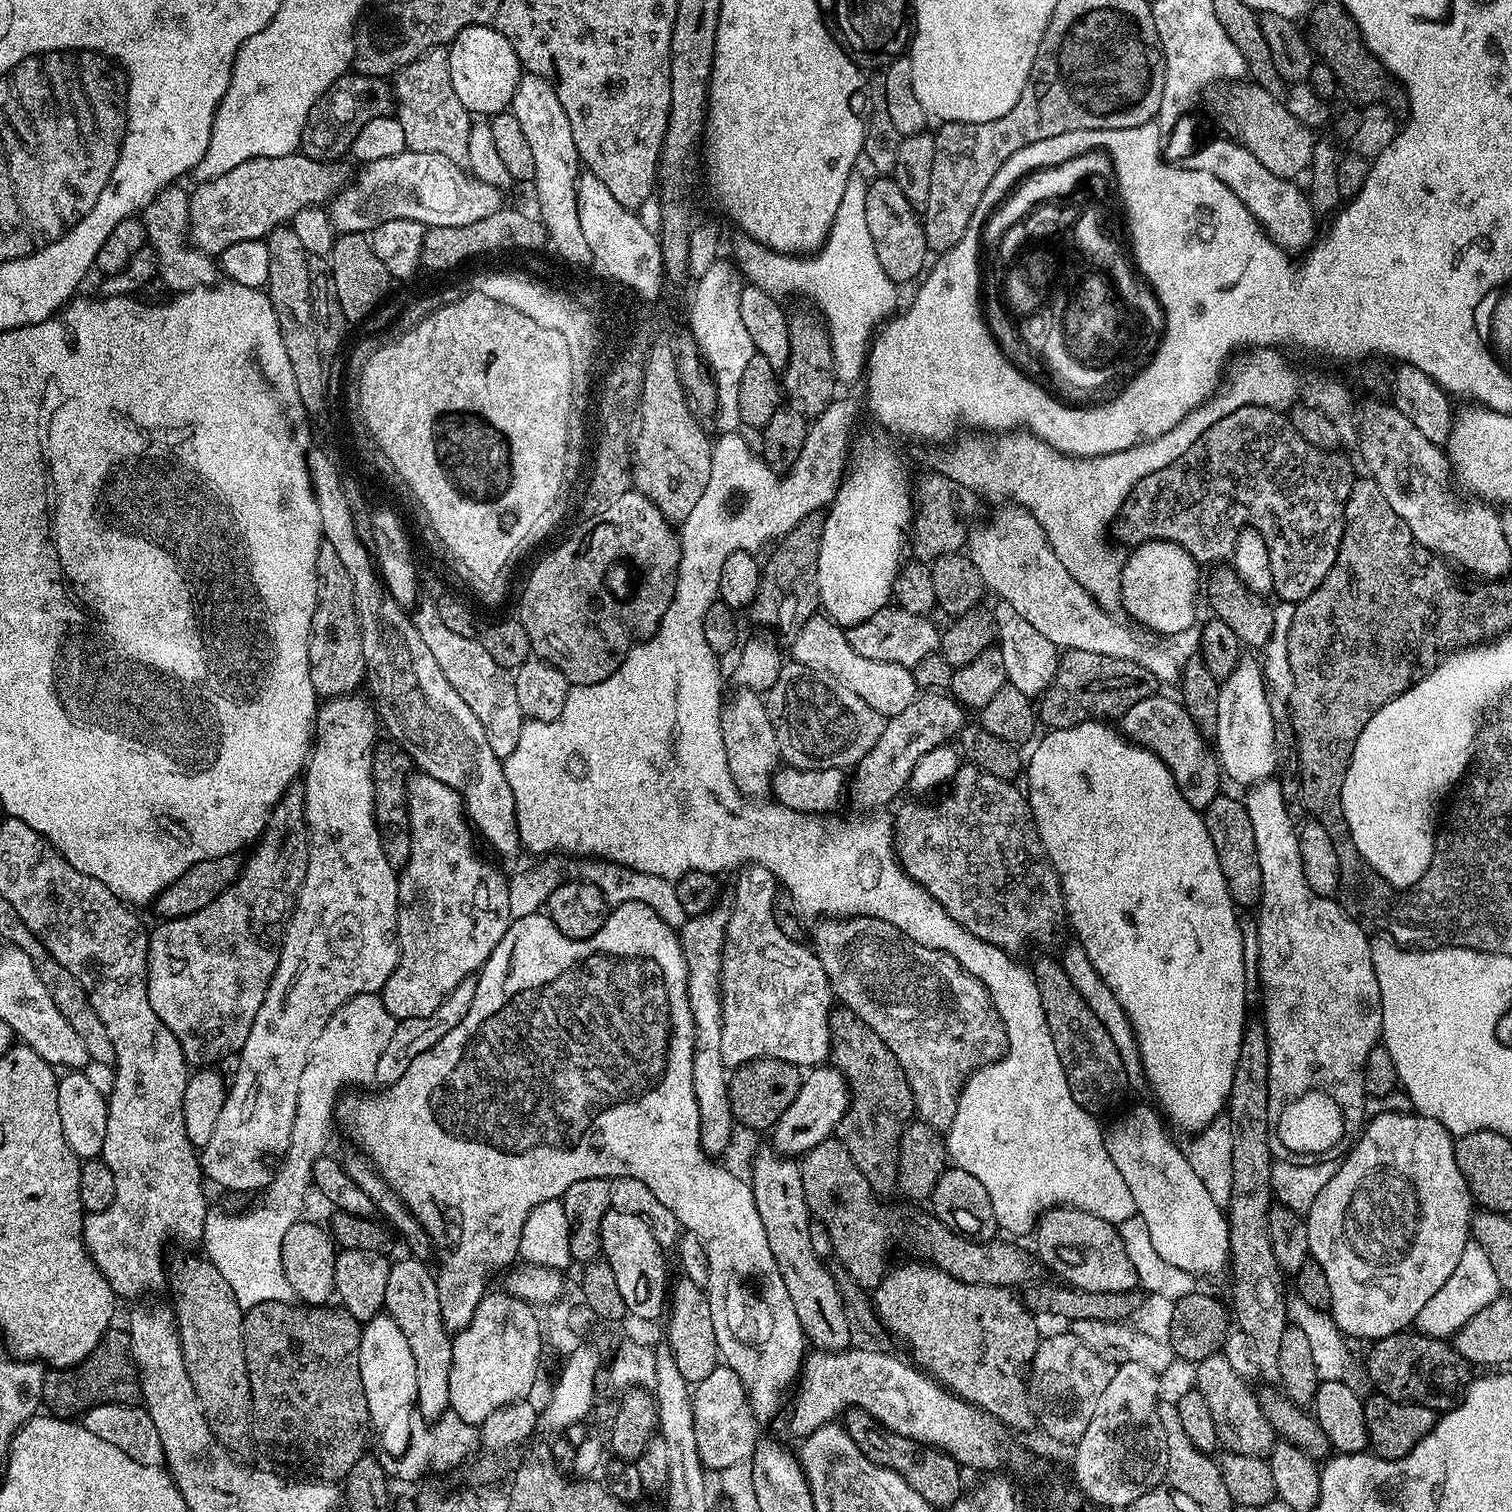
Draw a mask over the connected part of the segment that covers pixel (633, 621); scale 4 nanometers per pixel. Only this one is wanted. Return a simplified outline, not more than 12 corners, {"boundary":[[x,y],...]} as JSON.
{"boundary":[[627,490],[532,568],[520,625],[602,682],[674,598],[680,538]]}

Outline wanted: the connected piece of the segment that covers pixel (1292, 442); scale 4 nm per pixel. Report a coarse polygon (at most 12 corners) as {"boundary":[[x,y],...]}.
{"boundary":[[1242,406],[1146,474],[1127,546],[1231,561],[1243,528],[1297,605],[1330,574],[1354,473]]}

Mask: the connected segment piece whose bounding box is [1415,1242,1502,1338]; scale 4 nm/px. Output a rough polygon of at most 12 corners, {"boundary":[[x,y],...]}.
{"boundary":[[1469,1242],[1442,1290],[1418,1310],[1425,1336],[1452,1338],[1501,1299],[1494,1265]]}

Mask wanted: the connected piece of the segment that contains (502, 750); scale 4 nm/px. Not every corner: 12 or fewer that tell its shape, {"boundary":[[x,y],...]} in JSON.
{"boundary":[[436,600],[411,613],[490,750],[514,754],[526,717],[513,673],[454,634]]}

